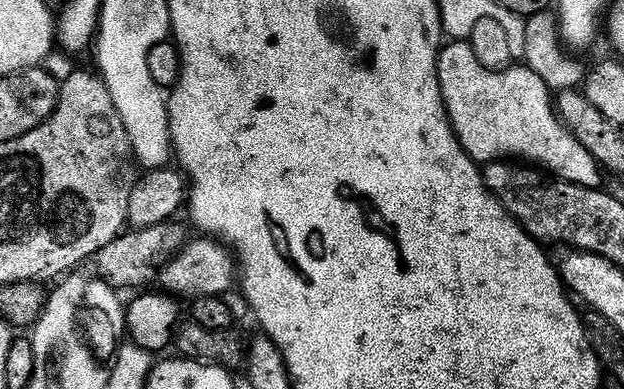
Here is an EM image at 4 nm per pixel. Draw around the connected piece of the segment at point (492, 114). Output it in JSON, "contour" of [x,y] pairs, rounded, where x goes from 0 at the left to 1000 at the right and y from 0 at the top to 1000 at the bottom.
{"contour":[[[721,100],[702,129],[699,183],[721,321],[737,378],[744,378],[758,414],[777,419],[800,409],[829,409],[896,455],[899,465],[915,465],[950,486],[966,473],[966,432],[936,383],[929,360],[920,355],[902,321],[885,257],[885,231],[841,162],[819,162],[809,177],[784,177],[776,172],[776,162],[769,162],[769,152],[763,152],[763,131],[756,131],[752,103]]]}

